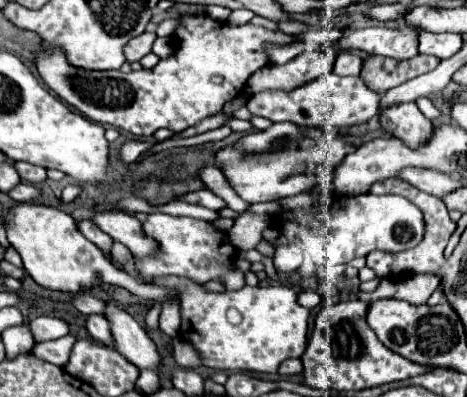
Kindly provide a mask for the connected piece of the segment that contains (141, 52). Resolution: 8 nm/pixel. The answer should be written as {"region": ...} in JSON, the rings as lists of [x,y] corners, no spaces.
{"region":[[[143,32],[143,34],[139,34],[137,38],[131,38],[129,44],[127,44],[125,50],[123,50],[123,52],[125,52],[125,58],[127,58],[129,62],[141,60],[145,54],[151,52],[151,46],[153,46],[155,38],[157,38],[157,34],[153,34],[153,32]]]}

